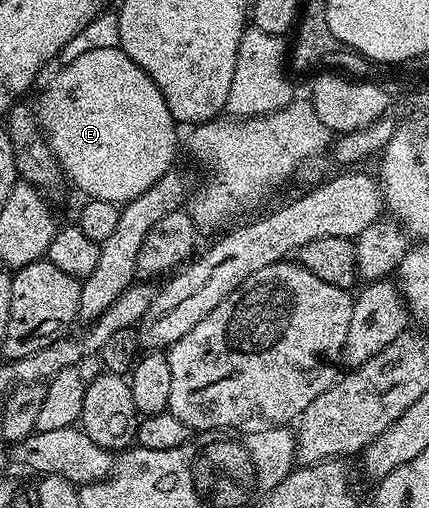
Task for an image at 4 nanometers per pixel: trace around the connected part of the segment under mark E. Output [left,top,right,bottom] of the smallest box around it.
[38,46,178,204]

